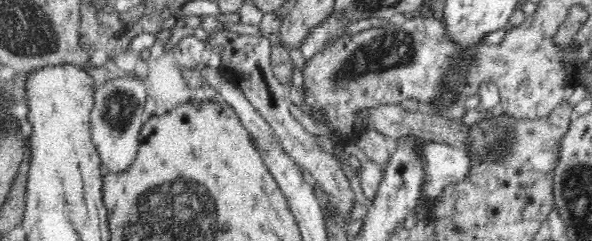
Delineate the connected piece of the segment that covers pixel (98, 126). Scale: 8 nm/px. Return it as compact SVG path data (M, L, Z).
M121 77L108 81L94 92L94 106L91 111L91 138L96 146L104 173L119 174L133 164L139 150L139 132L147 120L145 105L145 83Z

